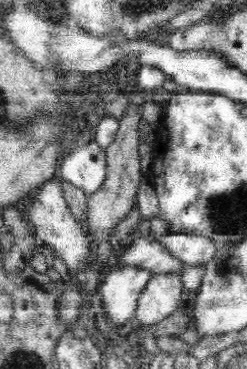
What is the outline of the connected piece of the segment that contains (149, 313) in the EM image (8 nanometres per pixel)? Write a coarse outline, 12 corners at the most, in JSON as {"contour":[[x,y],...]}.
{"contour":[[180,273],[152,275],[135,317],[162,322],[180,310]]}

